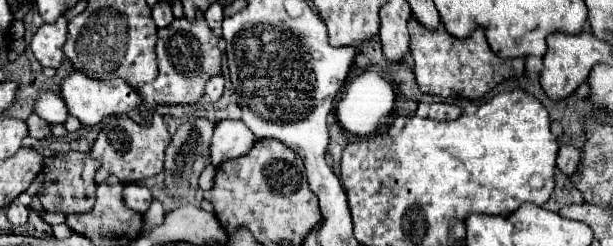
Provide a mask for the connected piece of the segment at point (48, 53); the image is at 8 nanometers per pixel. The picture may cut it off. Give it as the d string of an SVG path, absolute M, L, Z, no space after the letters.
M64 16L58 18L54 24L42 24L42 28L32 38L32 52L42 66L60 68L64 60L64 42L68 38L68 20Z

